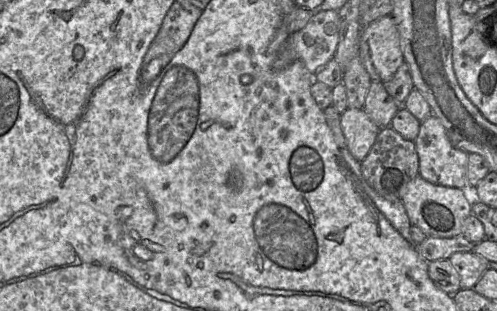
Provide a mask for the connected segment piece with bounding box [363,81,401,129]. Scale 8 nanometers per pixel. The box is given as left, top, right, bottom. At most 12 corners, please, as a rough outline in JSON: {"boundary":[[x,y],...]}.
{"boundary":[[371,82],[363,110],[380,129],[401,105],[384,83]]}

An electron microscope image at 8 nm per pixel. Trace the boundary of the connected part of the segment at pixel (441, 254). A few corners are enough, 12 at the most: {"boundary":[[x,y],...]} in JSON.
{"boundary":[[463,236],[427,237],[415,246],[427,262],[472,252]]}

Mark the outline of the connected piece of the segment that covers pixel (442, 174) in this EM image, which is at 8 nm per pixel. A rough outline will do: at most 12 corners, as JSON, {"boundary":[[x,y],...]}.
{"boundary":[[438,118],[414,142],[419,175],[467,190],[468,153],[451,144]]}

